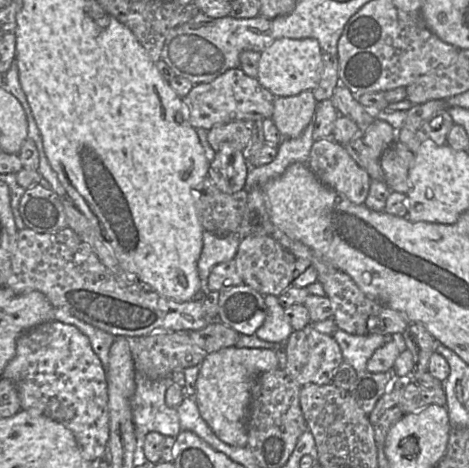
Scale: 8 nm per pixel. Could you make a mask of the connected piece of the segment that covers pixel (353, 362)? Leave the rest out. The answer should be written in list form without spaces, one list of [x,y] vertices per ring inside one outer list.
[[[337,329],[332,337],[340,346],[343,360],[349,363],[358,375],[367,371],[367,363],[373,353],[392,339],[392,335],[376,333],[358,336],[340,329]]]

